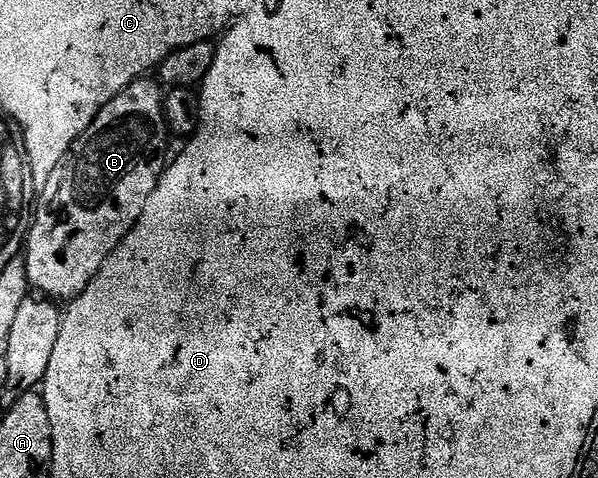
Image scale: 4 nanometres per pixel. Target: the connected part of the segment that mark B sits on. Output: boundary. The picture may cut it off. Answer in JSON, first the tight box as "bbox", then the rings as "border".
{"bbox":[23,77,171,301],"border":[[[142,77],[136,79],[134,83],[127,85],[127,89],[123,89],[118,93],[114,99],[107,101],[107,105],[103,105],[103,109],[95,117],[95,121],[91,121],[89,128],[73,142],[71,149],[65,154],[65,159],[62,161],[61,166],[49,178],[47,185],[36,200],[35,214],[30,222],[27,242],[23,248],[23,258],[30,288],[34,292],[42,291],[40,294],[48,297],[50,300],[60,301],[59,299],[65,299],[64,301],[72,301],[85,292],[89,282],[101,272],[101,266],[107,262],[111,252],[125,240],[125,234],[131,230],[135,225],[135,221],[143,213],[151,193],[155,193],[155,185],[161,180],[161,174],[165,172],[167,166],[165,150],[169,147],[169,139],[171,140],[169,126],[165,124],[165,95],[163,94],[162,84],[156,78],[153,78],[154,80],[149,78]]]}

